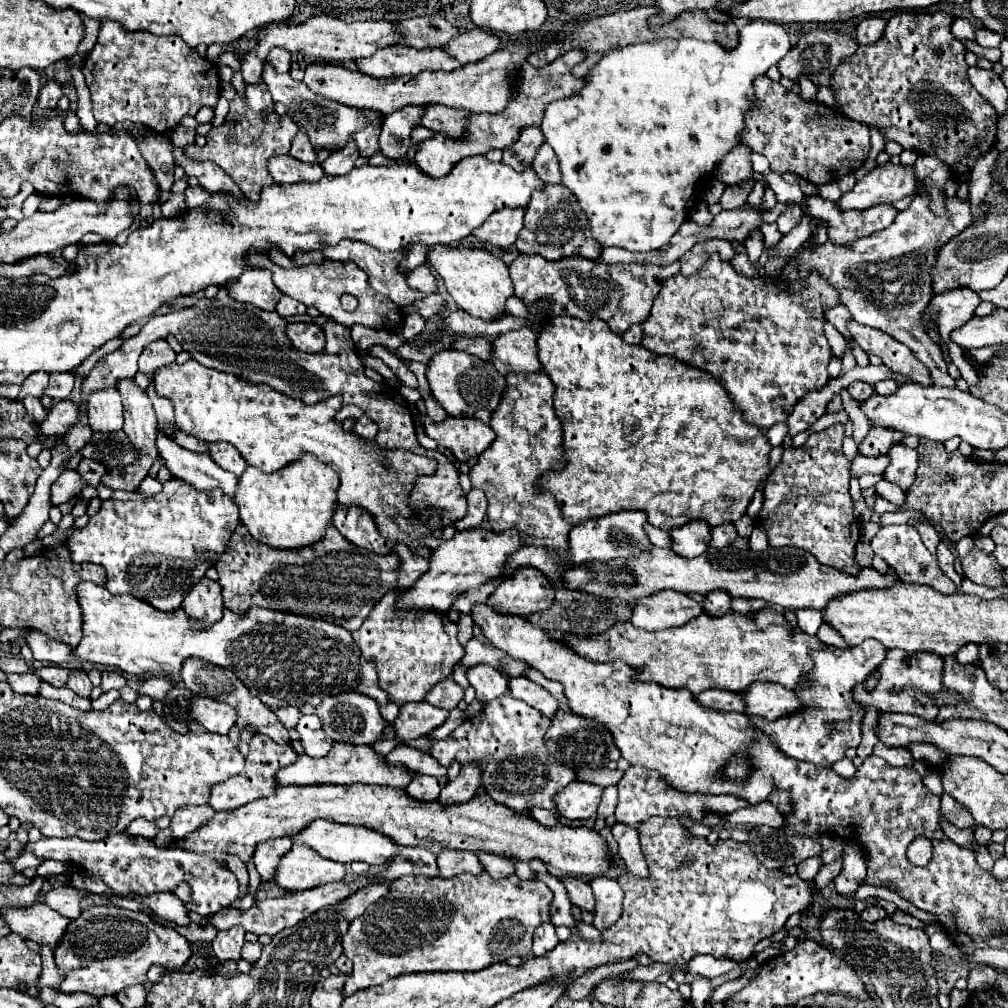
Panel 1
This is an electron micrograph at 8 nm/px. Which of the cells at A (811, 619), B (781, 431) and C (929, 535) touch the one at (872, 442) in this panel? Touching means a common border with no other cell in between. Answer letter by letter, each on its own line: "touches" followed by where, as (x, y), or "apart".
A: apart
B: apart
C: apart

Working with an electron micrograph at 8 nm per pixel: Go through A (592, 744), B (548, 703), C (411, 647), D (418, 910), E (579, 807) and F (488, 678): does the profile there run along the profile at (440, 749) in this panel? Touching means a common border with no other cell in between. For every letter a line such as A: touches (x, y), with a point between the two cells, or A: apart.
A: touches (551, 753)
B: touches (529, 705)
C: apart
D: apart
E: touches (557, 793)
F: touches (496, 697)

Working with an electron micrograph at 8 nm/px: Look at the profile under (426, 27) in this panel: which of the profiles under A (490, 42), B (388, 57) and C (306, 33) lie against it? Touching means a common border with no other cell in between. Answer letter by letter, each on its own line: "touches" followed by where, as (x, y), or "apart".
A: touches (454, 38)
B: touches (422, 48)
C: touches (400, 30)

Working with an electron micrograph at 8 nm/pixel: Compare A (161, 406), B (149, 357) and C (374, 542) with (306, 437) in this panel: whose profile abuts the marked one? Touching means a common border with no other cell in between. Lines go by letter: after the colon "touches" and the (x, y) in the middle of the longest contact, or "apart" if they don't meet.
A: touches (164, 397)
B: touches (162, 368)
C: touches (371, 520)

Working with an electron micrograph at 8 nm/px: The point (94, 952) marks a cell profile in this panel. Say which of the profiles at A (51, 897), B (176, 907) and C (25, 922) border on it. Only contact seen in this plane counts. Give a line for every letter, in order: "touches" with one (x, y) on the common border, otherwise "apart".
A: touches (77, 917)
B: touches (126, 908)
C: touches (62, 937)

